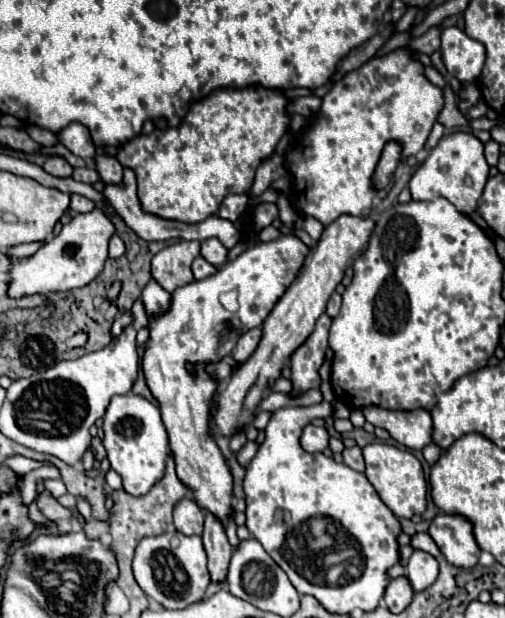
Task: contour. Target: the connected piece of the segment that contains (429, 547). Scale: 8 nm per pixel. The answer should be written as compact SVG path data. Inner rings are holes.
M416 533L416 535L412 537L412 547L430 553L430 555L434 555L436 559L442 555L440 549L438 549L438 545L432 541L432 537L430 537L428 533Z

